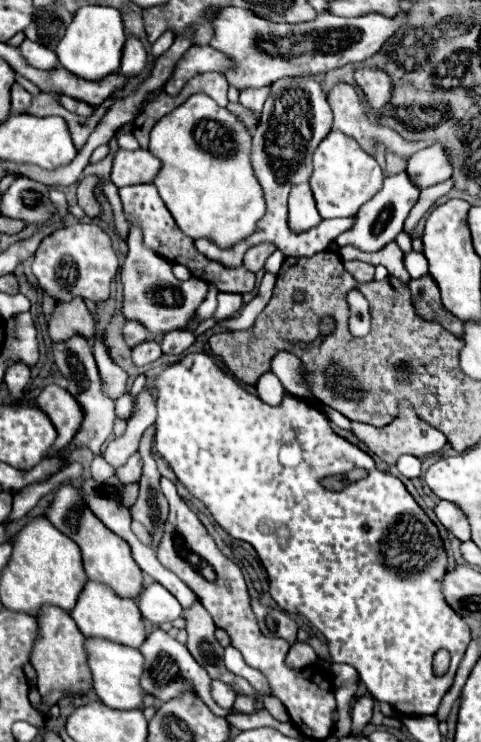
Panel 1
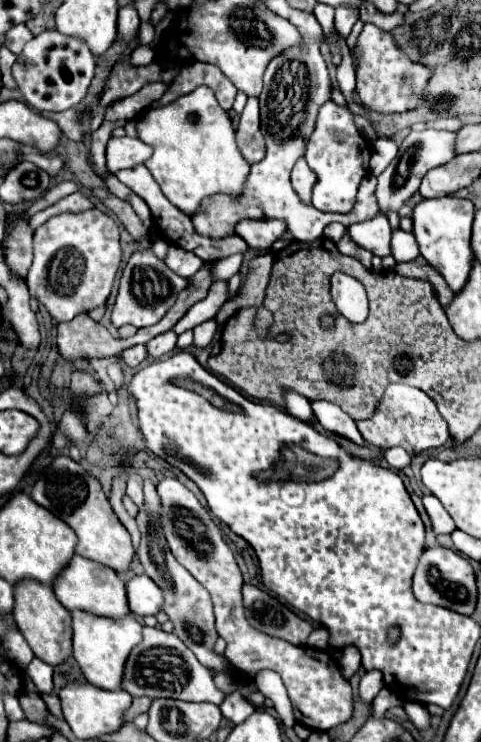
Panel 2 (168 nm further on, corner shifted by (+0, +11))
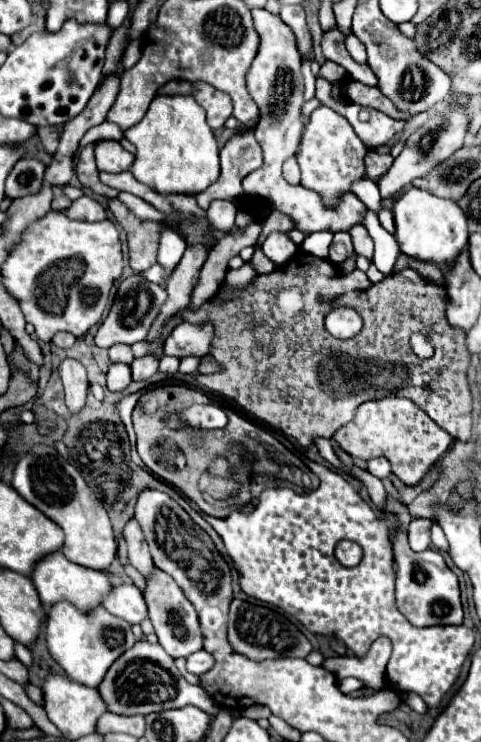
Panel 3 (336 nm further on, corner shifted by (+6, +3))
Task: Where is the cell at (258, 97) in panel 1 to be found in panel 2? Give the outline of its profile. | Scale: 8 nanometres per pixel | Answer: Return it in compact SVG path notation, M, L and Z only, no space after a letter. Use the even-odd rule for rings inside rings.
M248 99L240 123L236 127L236 143L240 147L242 157L252 165L264 159L266 145L260 133L260 117L258 117L258 99Z

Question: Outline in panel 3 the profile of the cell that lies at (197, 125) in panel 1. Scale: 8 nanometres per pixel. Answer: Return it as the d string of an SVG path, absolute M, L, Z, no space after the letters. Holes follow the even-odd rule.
M156 95L144 119L126 129L124 137L136 145L136 161L130 169L132 175L150 189L156 189L160 195L196 195L206 191L220 177L220 149L216 137L206 123L204 109L190 95Z

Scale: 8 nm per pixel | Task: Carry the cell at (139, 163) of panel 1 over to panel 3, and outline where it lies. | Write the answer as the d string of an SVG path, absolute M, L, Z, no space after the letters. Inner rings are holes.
M102 141L96 145L96 165L100 171L120 173L128 171L134 163L134 155L126 151L118 141Z

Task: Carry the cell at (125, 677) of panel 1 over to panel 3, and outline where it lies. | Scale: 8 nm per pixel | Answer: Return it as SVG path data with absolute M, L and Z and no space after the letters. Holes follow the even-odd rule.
M60 601L48 611L46 643L52 659L62 665L72 681L78 681L86 687L98 687L106 675L106 669L110 669L110 665L136 643L136 639L130 631L130 623L114 617L104 607L84 615L68 601Z

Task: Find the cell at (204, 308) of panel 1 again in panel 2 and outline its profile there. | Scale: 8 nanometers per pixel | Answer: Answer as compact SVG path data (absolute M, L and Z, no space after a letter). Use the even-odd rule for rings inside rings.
M234 255L232 259L222 259L222 261L216 261L214 265L214 281L216 279L230 279L234 273L240 271L240 265L242 265L242 259L244 255Z

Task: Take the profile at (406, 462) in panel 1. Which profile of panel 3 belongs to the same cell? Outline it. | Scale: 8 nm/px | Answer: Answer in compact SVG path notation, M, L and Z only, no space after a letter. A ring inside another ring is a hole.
M380 457L380 459L370 459L368 461L368 471L378 477L378 479L384 479L388 475L392 475L392 469L390 469L390 461L386 461L386 457Z

